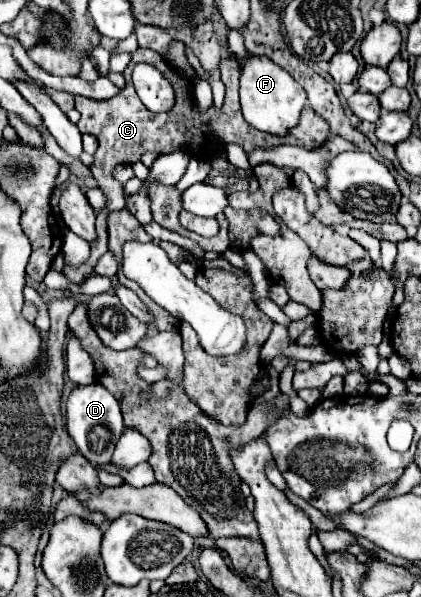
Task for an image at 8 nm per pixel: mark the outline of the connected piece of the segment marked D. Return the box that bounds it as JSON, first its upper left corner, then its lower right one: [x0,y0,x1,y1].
[66,383,124,465]

